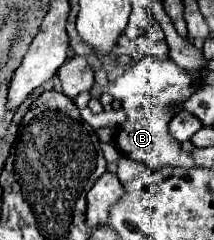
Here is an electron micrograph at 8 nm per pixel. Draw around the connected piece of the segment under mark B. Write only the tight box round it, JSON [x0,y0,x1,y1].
[105,56,197,168]

